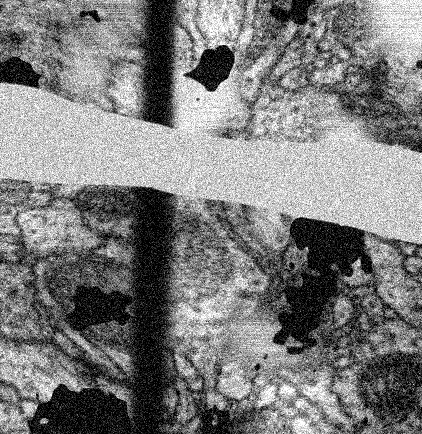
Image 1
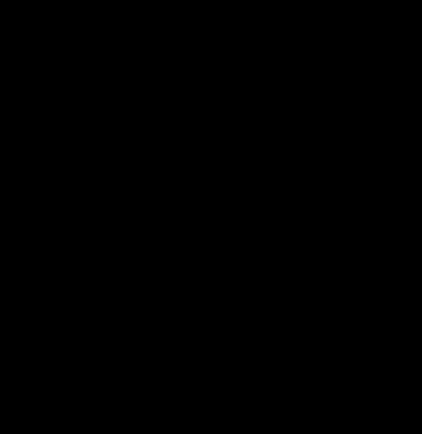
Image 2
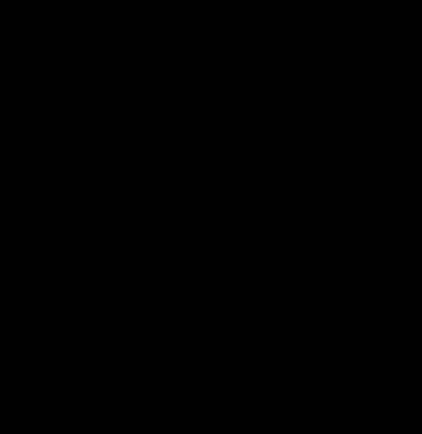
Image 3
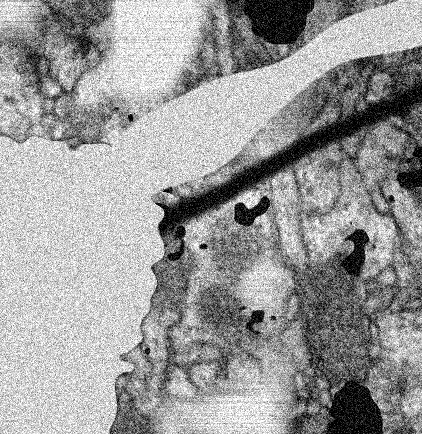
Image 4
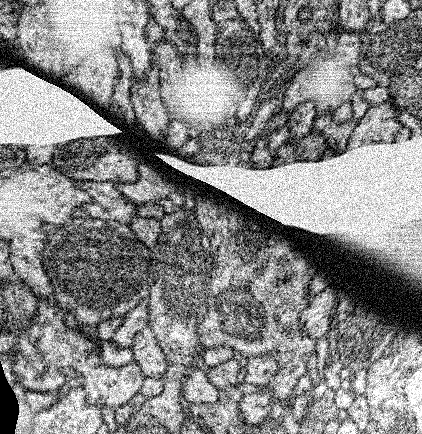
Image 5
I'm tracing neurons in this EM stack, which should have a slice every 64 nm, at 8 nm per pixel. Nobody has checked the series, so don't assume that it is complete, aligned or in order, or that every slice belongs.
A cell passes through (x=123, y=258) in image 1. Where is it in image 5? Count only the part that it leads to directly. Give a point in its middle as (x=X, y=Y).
(x=110, y=207)

